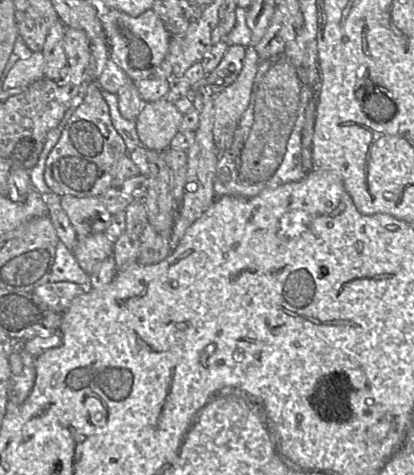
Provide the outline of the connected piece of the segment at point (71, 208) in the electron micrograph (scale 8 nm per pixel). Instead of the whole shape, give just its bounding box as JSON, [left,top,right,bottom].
[60,195,113,238]

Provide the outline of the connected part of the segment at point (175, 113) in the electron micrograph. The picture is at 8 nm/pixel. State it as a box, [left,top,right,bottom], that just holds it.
[135,99,183,151]

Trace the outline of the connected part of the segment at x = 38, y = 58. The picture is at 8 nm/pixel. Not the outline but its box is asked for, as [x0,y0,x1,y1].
[3,52,45,90]

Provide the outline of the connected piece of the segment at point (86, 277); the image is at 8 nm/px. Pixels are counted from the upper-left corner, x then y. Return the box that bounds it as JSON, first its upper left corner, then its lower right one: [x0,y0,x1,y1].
[49,241,90,287]

